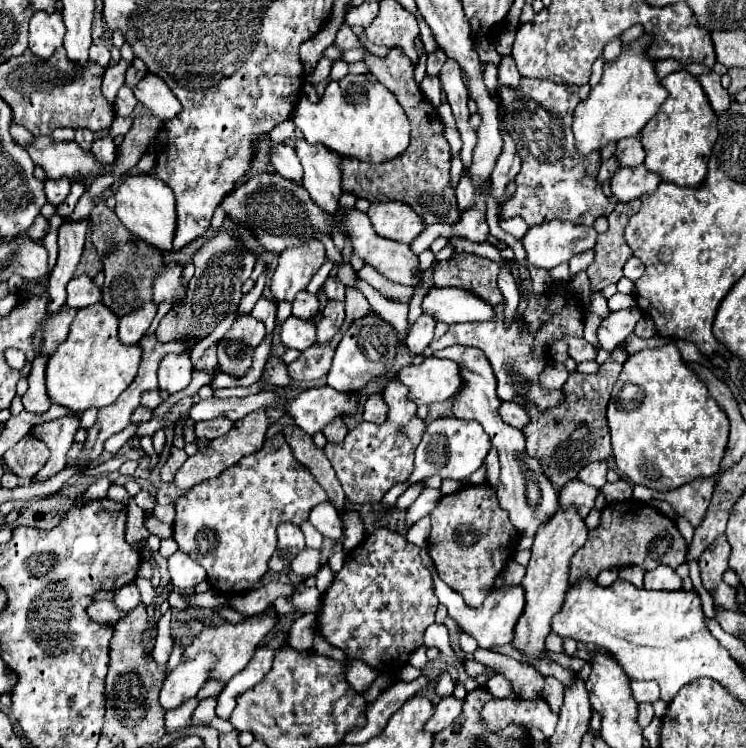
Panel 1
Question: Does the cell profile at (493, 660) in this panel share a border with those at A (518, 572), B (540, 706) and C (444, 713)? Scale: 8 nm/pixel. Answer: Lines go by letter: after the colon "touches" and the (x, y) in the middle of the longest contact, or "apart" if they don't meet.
A: apart
B: touches (529, 698)
C: apart

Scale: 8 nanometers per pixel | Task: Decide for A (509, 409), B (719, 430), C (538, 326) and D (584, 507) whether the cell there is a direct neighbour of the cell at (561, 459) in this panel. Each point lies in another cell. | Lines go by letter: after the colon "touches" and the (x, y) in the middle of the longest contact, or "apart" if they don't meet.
A: touches (527, 416)
B: touches (608, 403)
C: touches (548, 407)
D: touches (566, 483)

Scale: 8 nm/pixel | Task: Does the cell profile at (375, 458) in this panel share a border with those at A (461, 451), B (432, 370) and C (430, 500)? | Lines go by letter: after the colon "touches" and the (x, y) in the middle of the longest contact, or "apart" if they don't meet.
A: touches (414, 453)
B: touches (407, 391)
C: apart

